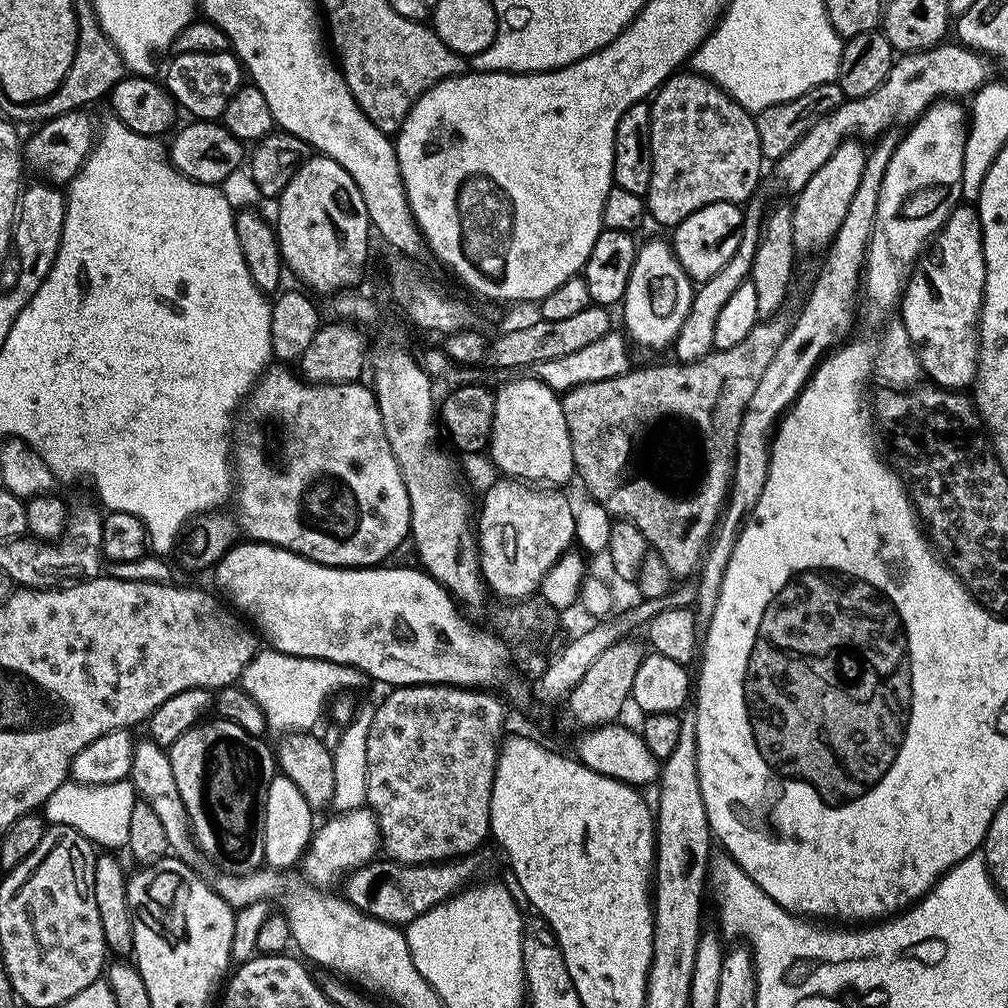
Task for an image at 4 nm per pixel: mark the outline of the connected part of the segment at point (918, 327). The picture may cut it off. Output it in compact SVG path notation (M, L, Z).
M953 207L948 221L936 233L934 243L927 254L921 255L918 267L908 277L902 299L898 305L899 315L906 326L906 334L916 347L920 367L933 385L949 390L968 390L977 383L980 374L980 308L984 305L986 262L984 261L984 235L980 229L980 214L975 207Z

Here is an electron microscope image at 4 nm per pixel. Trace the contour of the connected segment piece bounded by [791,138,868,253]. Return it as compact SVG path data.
M856 138L842 141L826 164L812 175L810 182L806 182L806 186L795 197L796 208L791 209L792 237L794 246L801 253L812 252L820 246L822 248L838 234L838 226L842 226L842 218L846 218L846 210L850 210L850 202L854 199L854 190L858 190L858 182L862 182L862 170L866 166L868 152L859 143L863 144Z

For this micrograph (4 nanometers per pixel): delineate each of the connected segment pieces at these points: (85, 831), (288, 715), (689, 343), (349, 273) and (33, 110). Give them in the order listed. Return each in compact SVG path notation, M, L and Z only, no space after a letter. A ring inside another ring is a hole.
M127 779L113 784L94 785L65 782L58 786L58 790L54 790L54 794L50 794L48 803L43 805L42 812L49 825L61 824L74 827L94 845L105 844L105 849L116 850L114 848L119 844L120 847L127 845L130 814L137 802L134 789Z
M264 648L257 651L256 656L247 664L240 686L258 702L265 714L267 727L278 734L315 729L323 710L325 713L330 693L348 686L356 688L367 683L367 680L361 670L344 663L296 657L276 649Z
M752 222L745 223L740 237L740 245L734 255L727 257L724 264L704 285L697 287L692 293L692 305L690 314L686 314L686 322L682 322L682 330L676 337L674 345L675 359L682 364L698 364L705 356L709 355L716 348L714 342L714 326L718 326L718 313L722 306L726 306L730 294L738 290L738 286L744 280L749 279L752 274L752 263L754 262L754 250L758 239L757 225Z
M309 155L282 190L277 204L274 231L287 271L305 280L313 293L355 289L368 260L370 221L354 178L330 157Z
M80 10L77 11L76 18L78 30L76 57L73 59L71 71L65 74L59 91L50 94L44 100L30 101L29 104L9 103L7 119L13 122L21 122L20 120L43 122L67 112L87 109L89 107L87 104L92 104L95 100L103 101L115 84L124 77L126 74L124 59L120 57L108 35L100 29L95 12Z

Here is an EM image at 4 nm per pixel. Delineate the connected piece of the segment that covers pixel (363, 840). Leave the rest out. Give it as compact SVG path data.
M368 807L355 808L352 811L335 813L321 827L313 831L312 840L302 857L304 874L315 887L324 888L338 876L348 874L377 857L380 850L381 837L377 818Z

